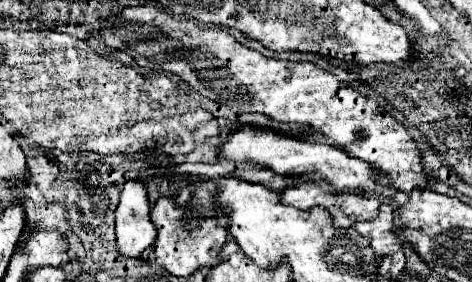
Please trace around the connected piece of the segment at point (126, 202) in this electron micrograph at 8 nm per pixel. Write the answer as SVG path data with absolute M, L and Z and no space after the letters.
M127 181L115 211L117 251L123 257L141 257L155 243L157 231L149 219L147 191L137 181Z

